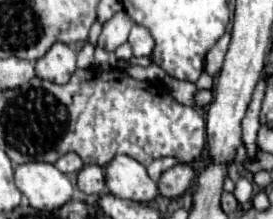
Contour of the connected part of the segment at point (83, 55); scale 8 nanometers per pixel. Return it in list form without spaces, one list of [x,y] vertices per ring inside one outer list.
[[[84,43],[84,47],[78,51],[78,67],[86,69],[94,65],[94,45],[92,43]]]

